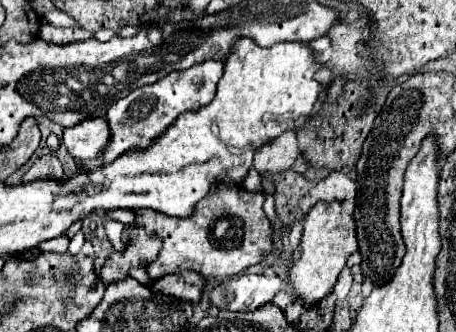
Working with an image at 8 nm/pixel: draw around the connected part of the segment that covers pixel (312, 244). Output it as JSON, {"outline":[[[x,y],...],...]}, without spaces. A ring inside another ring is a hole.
{"outline":[[[317,202],[303,220],[303,236],[301,236],[301,258],[291,266],[291,284],[295,286],[299,300],[303,304],[317,304],[323,296],[327,296],[339,274],[343,272],[349,256],[359,248],[357,232],[355,232],[353,214],[343,214],[343,202]]]}

